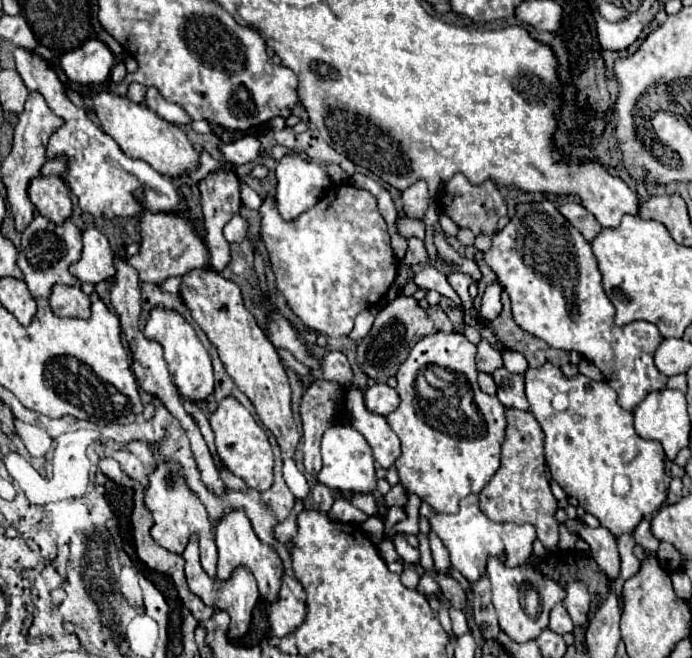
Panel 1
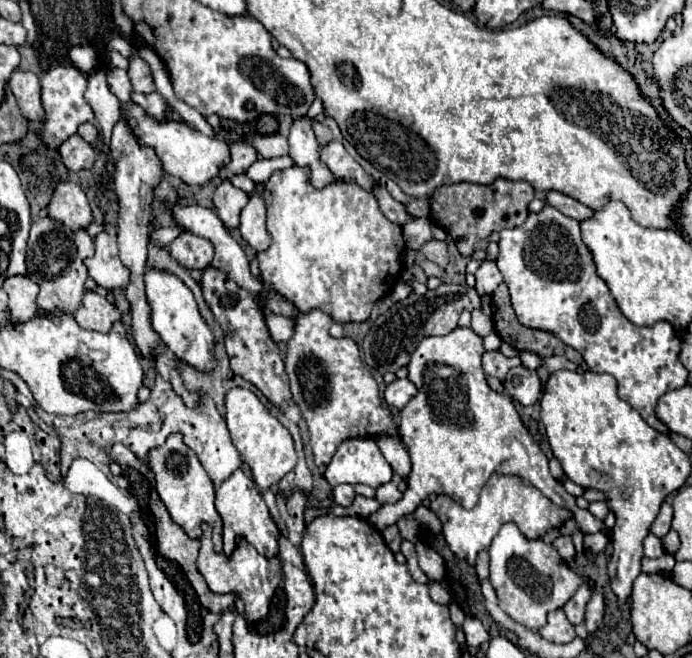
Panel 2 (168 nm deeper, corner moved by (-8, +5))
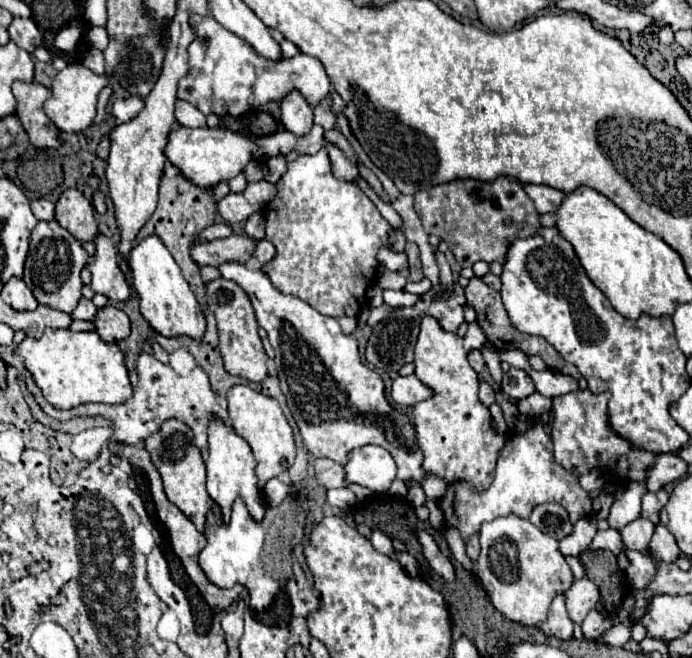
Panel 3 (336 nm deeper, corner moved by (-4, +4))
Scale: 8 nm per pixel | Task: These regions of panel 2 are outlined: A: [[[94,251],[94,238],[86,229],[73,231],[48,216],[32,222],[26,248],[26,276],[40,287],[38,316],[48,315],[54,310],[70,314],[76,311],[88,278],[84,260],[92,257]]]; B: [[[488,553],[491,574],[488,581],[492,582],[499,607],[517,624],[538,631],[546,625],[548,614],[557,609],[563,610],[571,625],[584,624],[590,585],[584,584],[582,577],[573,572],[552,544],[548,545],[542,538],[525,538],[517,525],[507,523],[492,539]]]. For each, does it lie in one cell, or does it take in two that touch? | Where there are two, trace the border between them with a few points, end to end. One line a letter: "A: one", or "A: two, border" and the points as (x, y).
A: one
B: two, border (583, 584), (564, 603), (562, 608)

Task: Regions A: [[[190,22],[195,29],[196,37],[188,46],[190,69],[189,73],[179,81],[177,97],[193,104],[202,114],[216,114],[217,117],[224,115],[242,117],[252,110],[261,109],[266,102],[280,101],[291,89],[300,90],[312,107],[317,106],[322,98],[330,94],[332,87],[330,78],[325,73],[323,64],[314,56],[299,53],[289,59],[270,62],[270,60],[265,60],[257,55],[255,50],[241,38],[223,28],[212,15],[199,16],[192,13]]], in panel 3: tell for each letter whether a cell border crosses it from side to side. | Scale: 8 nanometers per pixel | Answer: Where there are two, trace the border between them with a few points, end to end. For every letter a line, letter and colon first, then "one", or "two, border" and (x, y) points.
A: one

